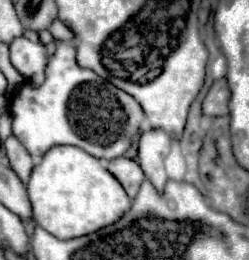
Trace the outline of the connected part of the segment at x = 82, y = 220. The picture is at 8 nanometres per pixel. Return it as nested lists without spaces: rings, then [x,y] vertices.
[[[58,145],[44,155],[42,163],[32,169],[28,195],[36,223],[58,239],[74,239],[114,225],[132,205],[122,183],[100,163],[100,159],[72,145]]]

